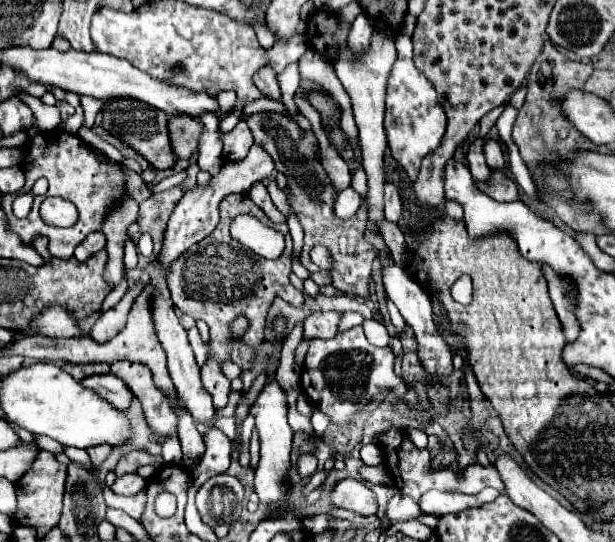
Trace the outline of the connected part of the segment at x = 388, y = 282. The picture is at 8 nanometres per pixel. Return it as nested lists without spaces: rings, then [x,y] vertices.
[[[392,265],[392,267],[386,267],[382,271],[382,277],[384,277],[384,289],[388,293],[388,297],[396,303],[396,307],[400,309],[404,321],[414,329],[414,337],[420,345],[420,361],[424,365],[424,369],[428,373],[452,373],[452,353],[448,349],[448,345],[444,343],[444,339],[438,335],[436,331],[436,325],[434,325],[434,319],[432,319],[432,303],[430,303],[430,297],[426,295],[426,291],[406,273],[406,267],[402,265]]]

